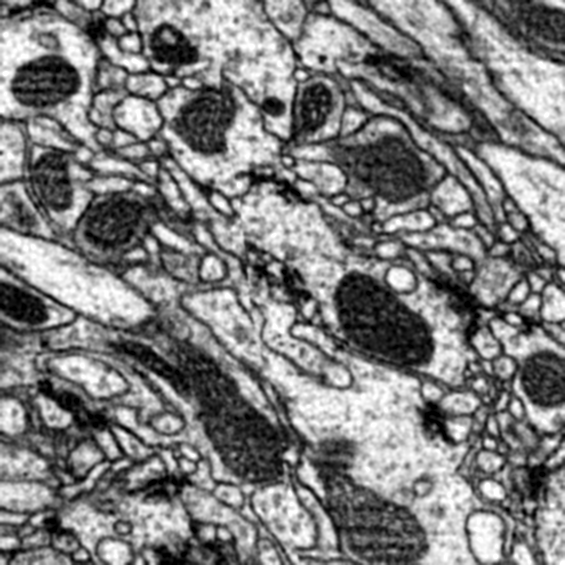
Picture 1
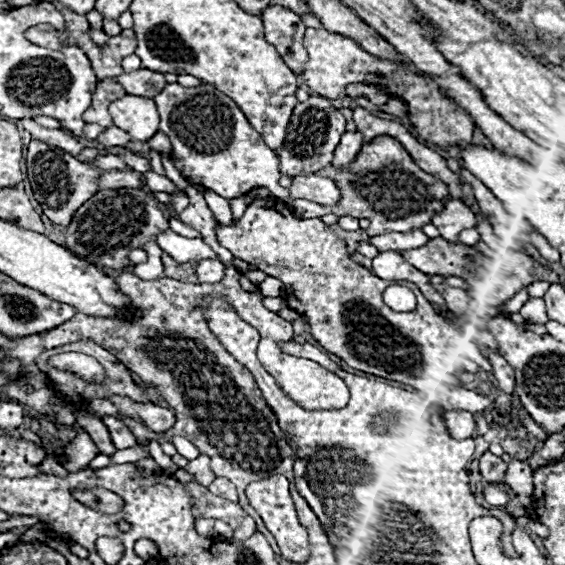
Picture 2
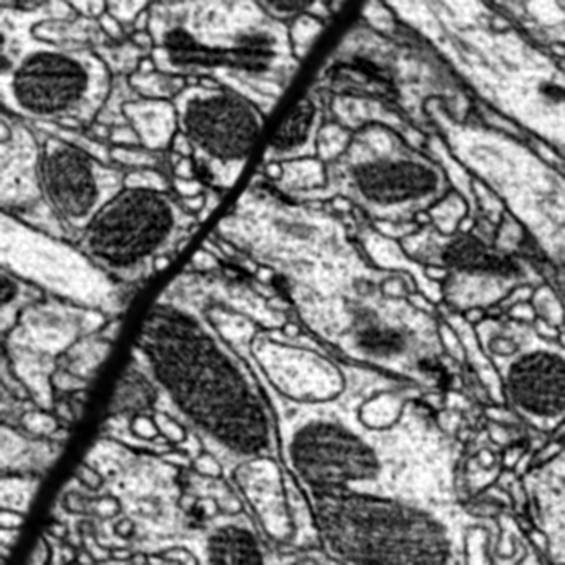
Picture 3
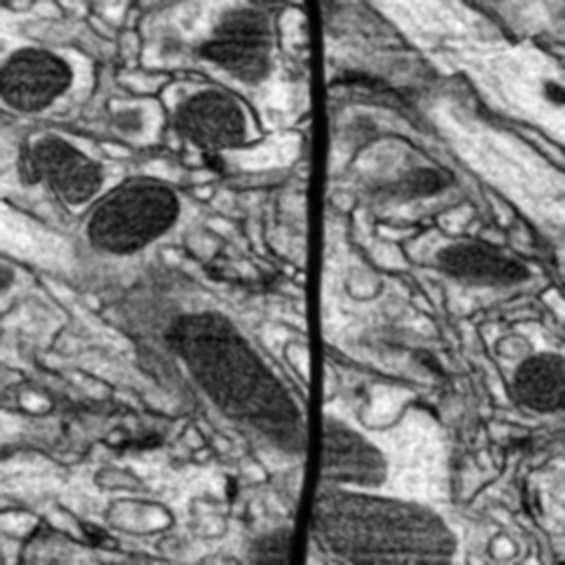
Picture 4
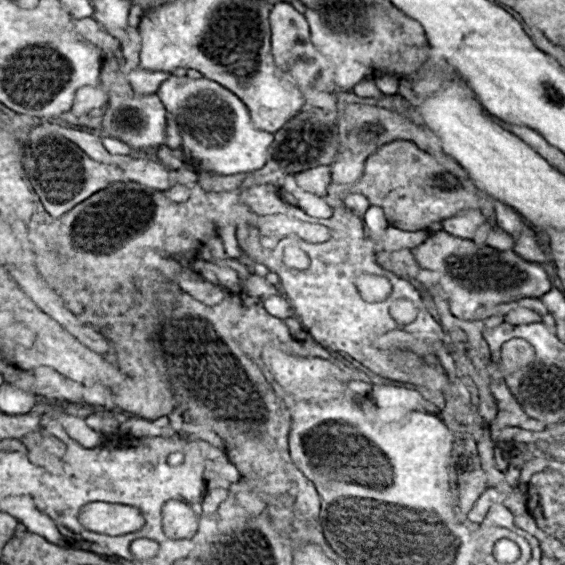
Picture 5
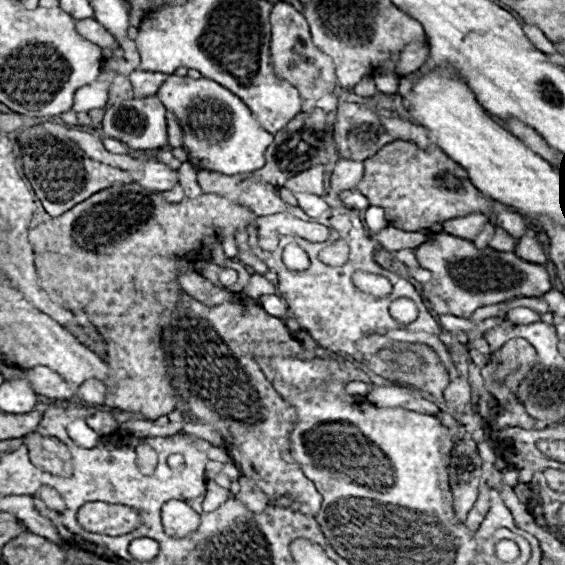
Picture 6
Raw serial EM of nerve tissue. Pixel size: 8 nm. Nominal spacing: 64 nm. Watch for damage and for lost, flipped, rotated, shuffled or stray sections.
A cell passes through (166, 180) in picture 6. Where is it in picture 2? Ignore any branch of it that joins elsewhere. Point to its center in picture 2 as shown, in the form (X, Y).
(115, 180)

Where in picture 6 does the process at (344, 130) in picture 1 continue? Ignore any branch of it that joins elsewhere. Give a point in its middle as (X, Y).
(348, 173)

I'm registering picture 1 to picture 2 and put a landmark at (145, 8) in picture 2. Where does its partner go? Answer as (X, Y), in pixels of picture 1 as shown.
(149, 11)

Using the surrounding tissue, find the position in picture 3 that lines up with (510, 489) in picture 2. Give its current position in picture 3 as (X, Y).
(503, 494)

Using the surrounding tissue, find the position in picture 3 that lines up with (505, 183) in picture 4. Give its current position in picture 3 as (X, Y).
(498, 180)

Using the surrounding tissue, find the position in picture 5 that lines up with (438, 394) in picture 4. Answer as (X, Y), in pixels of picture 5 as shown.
(444, 398)

